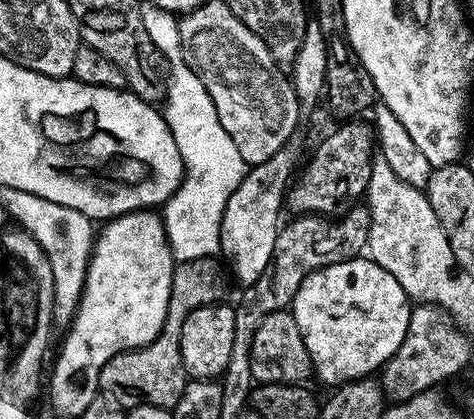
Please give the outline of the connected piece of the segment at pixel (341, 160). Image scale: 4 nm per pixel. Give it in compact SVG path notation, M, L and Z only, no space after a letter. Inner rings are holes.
M359 122L340 123L343 125L336 132L329 133L316 146L311 161L302 165L293 187L286 193L285 204L288 209L292 208L292 213L338 218L353 207L358 196L360 199L366 193L371 177L371 147L375 144L375 132L367 124L355 123Z

